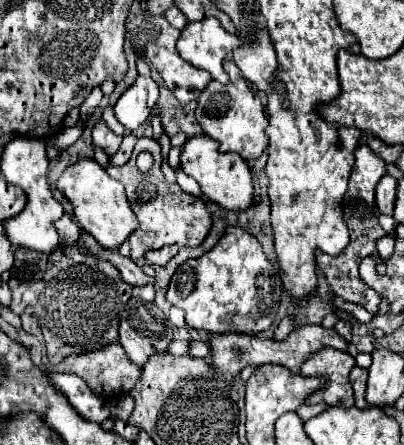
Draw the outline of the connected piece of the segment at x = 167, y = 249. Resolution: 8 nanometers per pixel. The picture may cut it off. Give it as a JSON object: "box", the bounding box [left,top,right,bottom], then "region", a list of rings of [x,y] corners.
{"box":[145,246,179,266],"region":[[[163,246],[159,250],[149,250],[145,254],[145,262],[153,266],[165,266],[177,254],[177,250],[179,250],[177,246]]]}

